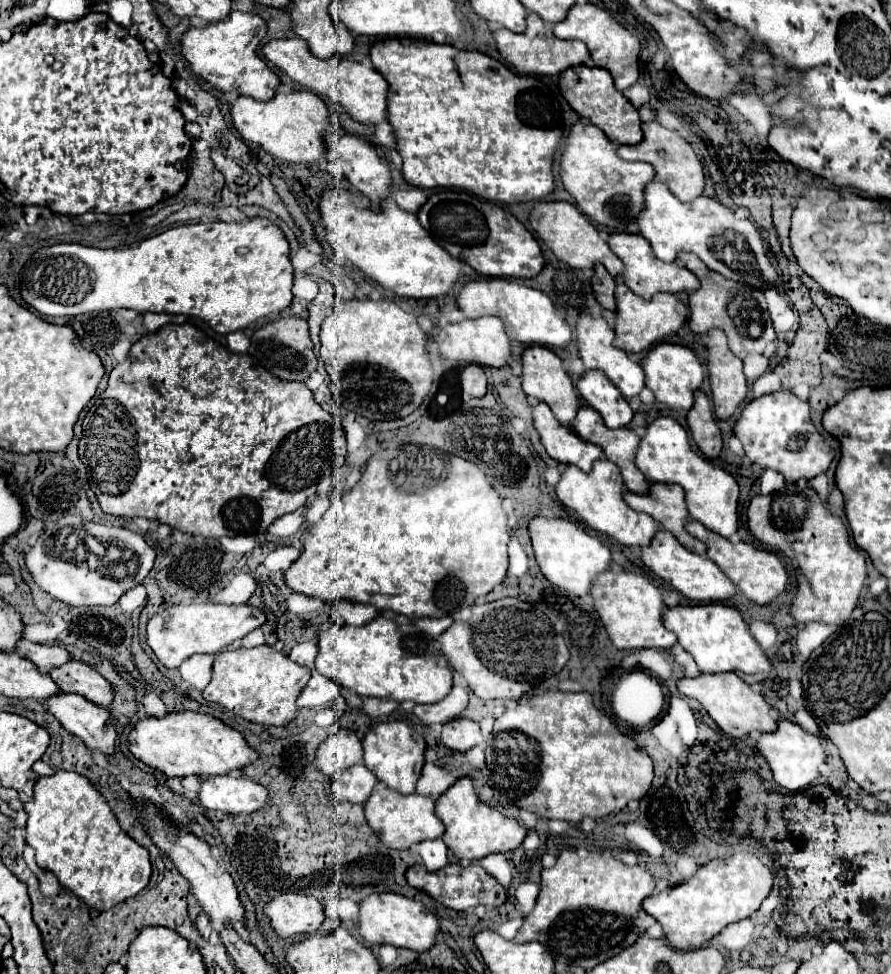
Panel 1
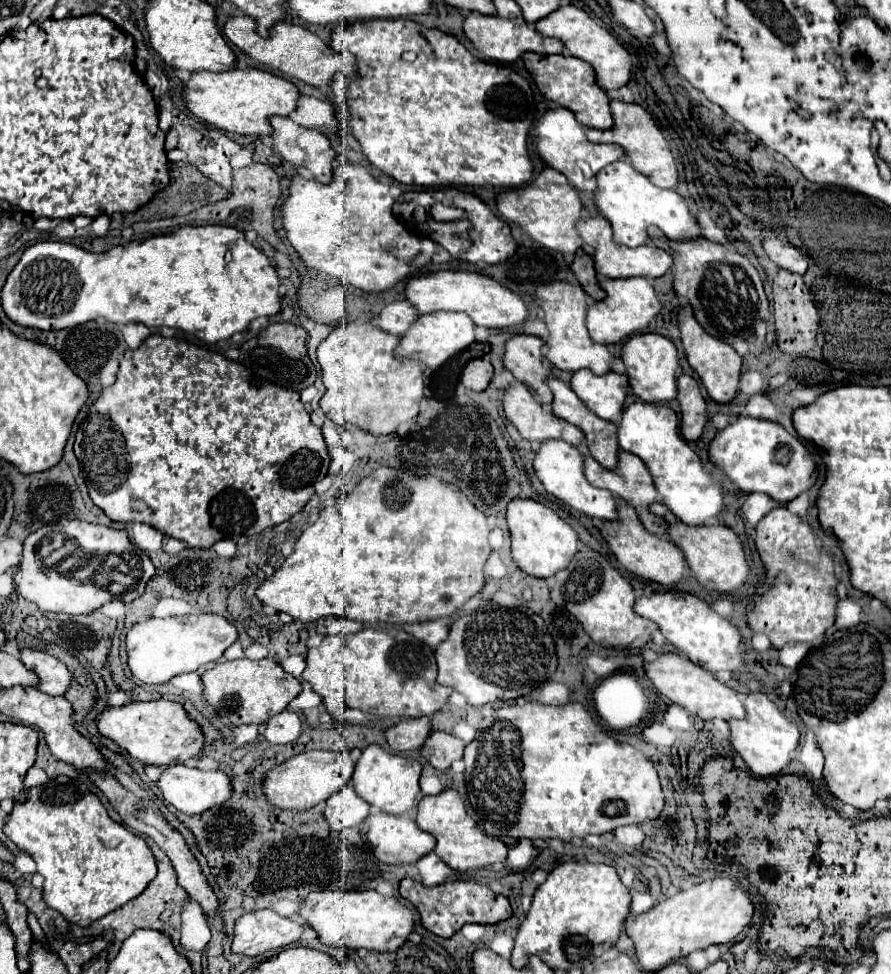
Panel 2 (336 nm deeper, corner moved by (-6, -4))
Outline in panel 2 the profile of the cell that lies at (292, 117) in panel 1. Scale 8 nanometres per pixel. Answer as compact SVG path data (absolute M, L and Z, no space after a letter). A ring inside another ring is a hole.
M231 69L225 73L213 73L213 71L195 71L185 81L185 87L181 91L181 99L185 107L197 115L199 119L239 135L271 135L269 117L271 115L289 115L297 107L299 89L285 81L283 77L277 77L269 71L261 69Z

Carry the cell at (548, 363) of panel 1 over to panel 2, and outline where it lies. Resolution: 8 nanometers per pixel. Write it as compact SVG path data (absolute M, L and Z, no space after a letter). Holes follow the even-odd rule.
M517 333L505 343L503 365L513 373L517 381L527 385L539 403L551 405L553 393L545 383L545 379L551 377L551 371L541 363L541 357L543 341L535 335Z

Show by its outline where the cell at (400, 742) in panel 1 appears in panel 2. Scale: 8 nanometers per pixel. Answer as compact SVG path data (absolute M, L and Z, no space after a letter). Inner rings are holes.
M369 745L361 753L361 757L355 765L353 787L355 787L355 793L361 799L365 799L371 807L391 813L391 815L401 815L409 807L413 807L419 799L419 791L421 791L419 777L421 777L421 765L415 759L385 753L379 745Z

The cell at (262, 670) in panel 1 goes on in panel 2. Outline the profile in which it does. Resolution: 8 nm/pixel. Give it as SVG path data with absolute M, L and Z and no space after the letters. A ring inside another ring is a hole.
M247 657L219 663L205 671L201 675L203 681L203 697L211 707L215 707L219 713L227 715L227 719L233 725L245 725L245 723L265 723L269 717L281 713L299 693L301 693L301 683L283 671L279 663L273 659L259 659L251 661Z

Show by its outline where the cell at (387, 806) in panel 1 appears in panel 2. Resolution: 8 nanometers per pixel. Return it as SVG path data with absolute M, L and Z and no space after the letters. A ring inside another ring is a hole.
M383 811L371 813L365 821L363 821L363 839L373 847L373 853L379 861L389 863L389 865L405 865L405 863L415 863L421 857L425 857L427 853L433 851L435 847L435 839L421 831L413 819L409 817L397 817L397 815L387 815Z

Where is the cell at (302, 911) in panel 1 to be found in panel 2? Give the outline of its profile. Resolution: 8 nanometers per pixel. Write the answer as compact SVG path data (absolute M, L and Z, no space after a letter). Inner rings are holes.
M269 909L245 913L235 921L231 951L245 957L257 957L265 951L281 949L299 941L303 925L281 917Z

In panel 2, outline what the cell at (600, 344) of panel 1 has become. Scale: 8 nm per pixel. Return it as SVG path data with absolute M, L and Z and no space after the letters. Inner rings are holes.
M553 281L549 285L539 285L535 291L537 299L541 299L543 309L543 321L547 325L549 337L547 337L547 357L551 363L565 371L577 371L577 369L591 369L595 375L603 375L611 371L609 363L613 355L605 345L593 343L593 339L587 333L585 327L585 313L587 313L587 295L581 289L581 285L567 283L567 281Z

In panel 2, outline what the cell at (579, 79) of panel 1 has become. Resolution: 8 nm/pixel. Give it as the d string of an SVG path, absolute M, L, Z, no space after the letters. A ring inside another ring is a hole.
M527 53L521 59L523 59L529 75L533 77L537 89L547 99L569 109L581 125L593 127L593 129L611 129L613 127L613 117L611 117L611 111L609 111L609 97L597 85L595 71L591 69L589 63L585 63L577 57L567 57L567 55L543 57L543 55L537 55L537 53Z

